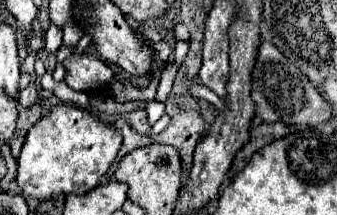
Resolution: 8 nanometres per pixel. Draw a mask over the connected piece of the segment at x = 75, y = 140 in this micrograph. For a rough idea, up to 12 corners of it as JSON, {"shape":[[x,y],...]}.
{"shape":[[55,105],[25,137],[25,197],[87,193],[121,147],[115,125]]}

